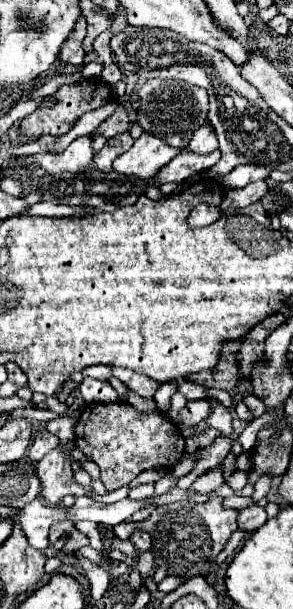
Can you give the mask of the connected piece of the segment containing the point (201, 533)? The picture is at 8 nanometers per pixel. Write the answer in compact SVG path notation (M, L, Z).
M212 498L206 504L194 504L188 500L174 502L168 506L158 506L146 520L140 522L122 522L112 528L114 536L128 540L130 534L138 528L148 530L152 534L156 564L164 568L168 574L176 576L196 576L214 562L214 558L224 550L228 538L236 530L238 510L222 508L222 498Z

